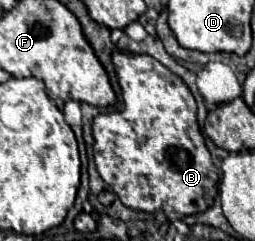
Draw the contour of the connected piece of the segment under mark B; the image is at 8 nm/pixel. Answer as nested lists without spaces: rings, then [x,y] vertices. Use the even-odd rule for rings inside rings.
[[[116,50],[112,54],[112,62],[116,66],[120,86],[122,86],[124,110],[100,114],[94,118],[94,124],[92,124],[94,162],[96,162],[98,174],[108,186],[112,186],[116,196],[120,196],[122,204],[132,210],[144,210],[144,212],[164,210],[170,222],[174,222],[174,214],[188,216],[188,214],[206,212],[218,196],[220,170],[214,166],[212,156],[200,134],[200,128],[196,122],[196,102],[192,92],[188,90],[188,86],[182,82],[180,76],[172,74],[152,56],[146,56],[146,54],[134,56],[134,54]]]

